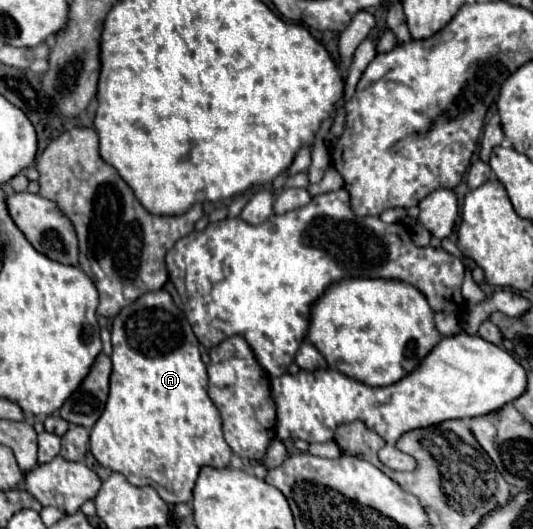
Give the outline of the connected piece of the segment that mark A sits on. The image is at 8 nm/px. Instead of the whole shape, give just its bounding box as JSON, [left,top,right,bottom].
[91,291,231,505]

